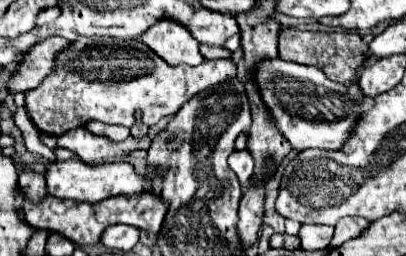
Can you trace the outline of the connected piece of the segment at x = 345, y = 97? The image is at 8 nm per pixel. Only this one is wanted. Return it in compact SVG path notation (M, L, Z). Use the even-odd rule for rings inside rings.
M279 57L275 61L263 61L263 65L259 65L261 69L257 71L257 81L263 103L271 109L279 131L285 135L285 139L297 153L305 149L335 151L351 139L355 125L361 117L357 113L357 107L365 99L359 87L359 79L363 69L367 69L369 65L371 63L367 61L355 71L355 79L351 85L329 81L321 69L289 63Z

